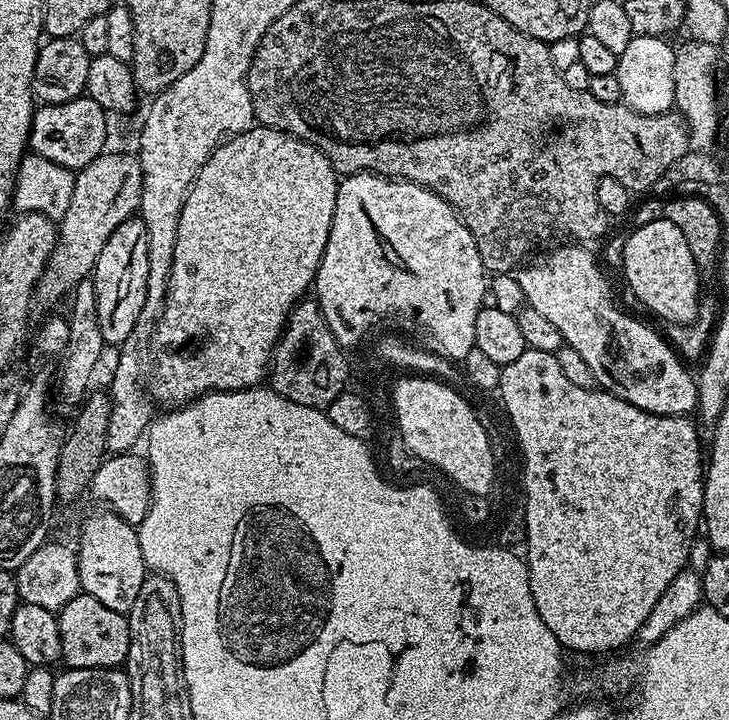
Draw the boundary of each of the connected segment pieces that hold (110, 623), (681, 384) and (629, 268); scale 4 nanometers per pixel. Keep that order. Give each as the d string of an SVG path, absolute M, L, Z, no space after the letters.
M81 594L60 608L56 621L62 638L62 660L68 668L120 668L127 661L130 626L125 613L110 610L98 598Z
M576 242L569 244L572 244L569 248L556 248L553 252L546 253L541 260L533 259L519 269L518 279L525 305L543 314L556 327L558 334L562 334L567 347L578 350L578 354L586 361L586 366L590 366L590 374L594 374L597 385L603 391L655 416L682 416L691 413L697 407L697 385L694 383L693 373L684 369L685 361L663 335L660 337L642 321L620 312L619 306L612 301L612 292L608 289L608 280L604 277L603 270L584 249L587 247Z
M657 218L648 220L633 230L624 240L622 269L628 279L628 288L653 312L665 320L665 325L688 324L698 314L702 293L701 269L696 267L694 254L682 238L682 230L674 222Z

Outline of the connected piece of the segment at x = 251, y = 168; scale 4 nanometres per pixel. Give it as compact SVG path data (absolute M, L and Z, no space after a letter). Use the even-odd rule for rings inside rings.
M254 126L249 132L238 134L233 140L227 140L202 166L196 175L188 196L184 199L184 209L180 215L178 242L174 248L174 262L170 266L168 293L164 299L164 309L156 325L154 344L156 340L156 365L150 368L150 396L153 401L168 404L164 406L183 406L189 400L204 395L205 392L233 392L243 388L255 388L260 380L269 375L272 363L272 351L284 333L284 325L292 314L292 309L305 299L304 292L313 287L316 271L322 262L322 254L326 250L326 242L330 234L330 226L334 218L336 205L336 173L326 154L318 150L307 140L300 140L288 132L279 132L273 128Z

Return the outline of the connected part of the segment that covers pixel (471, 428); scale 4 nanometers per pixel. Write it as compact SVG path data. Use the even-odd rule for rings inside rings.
M425 378L408 380L396 388L396 400L393 402L400 417L394 422L404 424L404 436L408 436L408 444L420 452L420 456L428 456L428 460L436 460L440 468L448 468L464 488L472 488L472 492L484 492L492 481L492 456L488 456L488 444L484 444L484 432L480 432L480 424L472 420L472 412L460 404L459 398L452 396L452 391L438 388L439 379Z

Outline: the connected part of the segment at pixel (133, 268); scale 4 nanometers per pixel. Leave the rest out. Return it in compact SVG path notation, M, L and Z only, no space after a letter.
M139 218L122 222L122 226L118 226L118 230L114 230L114 234L106 240L106 246L102 246L102 254L98 254L98 262L92 269L90 279L96 291L98 326L102 330L105 345L124 344L126 338L130 338L130 330L134 330L134 322L138 322L138 314L142 314L142 306L146 302L149 254L146 226Z

